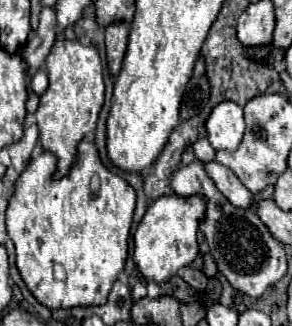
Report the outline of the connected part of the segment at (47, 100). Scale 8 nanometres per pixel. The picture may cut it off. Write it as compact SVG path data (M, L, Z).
M55 38L55 46L51 48L47 60L47 74L49 74L49 86L41 94L39 108L35 112L37 116L37 128L39 128L39 140L43 150L49 150L57 156L57 172L53 178L63 178L77 152L77 144L95 132L97 116L103 106L103 68L99 50L91 44L85 46L79 40L65 40Z

